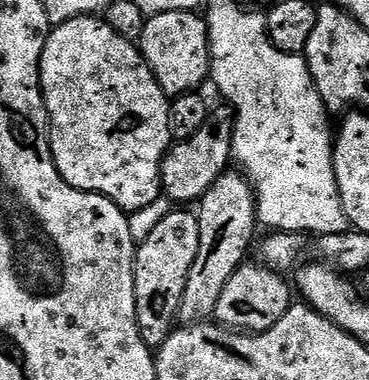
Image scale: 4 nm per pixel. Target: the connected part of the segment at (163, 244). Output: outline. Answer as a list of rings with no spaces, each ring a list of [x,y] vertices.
[[[191,210],[179,211],[183,212],[160,215],[153,234],[138,241],[135,250],[137,326],[141,330],[141,338],[152,350],[158,350],[177,327],[181,294],[185,294],[185,282],[189,282],[189,270],[193,270],[197,246],[201,246],[198,215]]]

